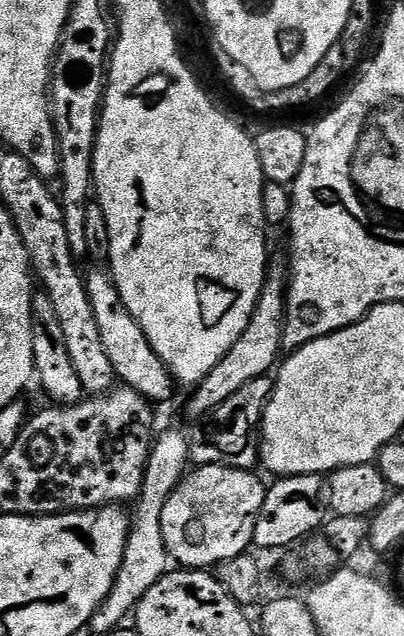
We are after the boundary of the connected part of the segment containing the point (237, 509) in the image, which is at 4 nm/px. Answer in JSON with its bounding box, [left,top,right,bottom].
[161,465,268,571]

